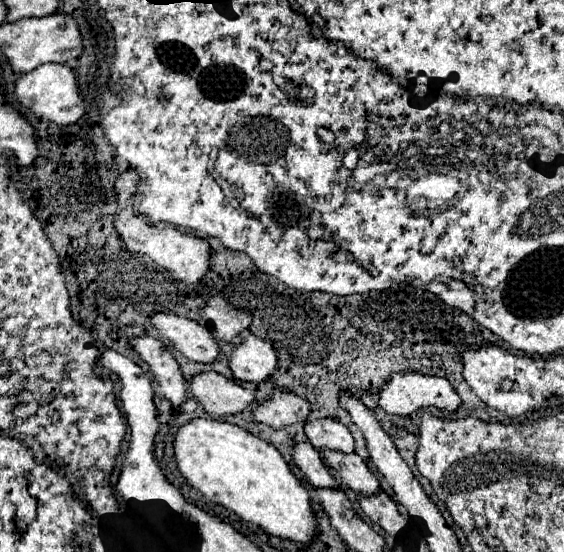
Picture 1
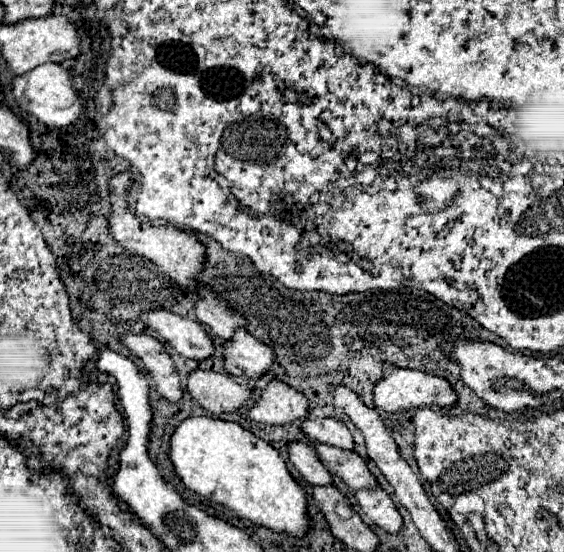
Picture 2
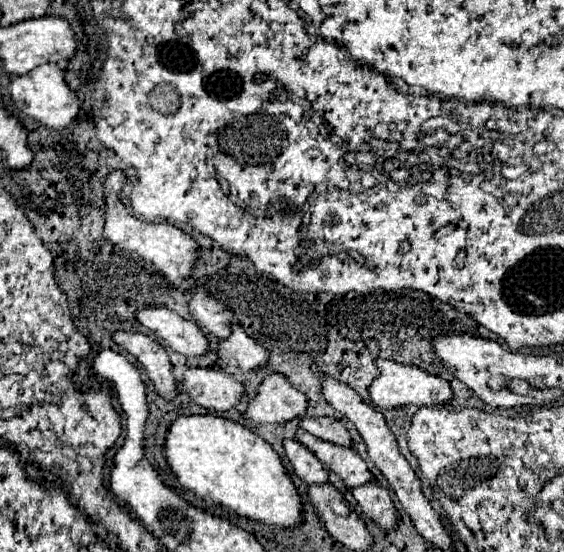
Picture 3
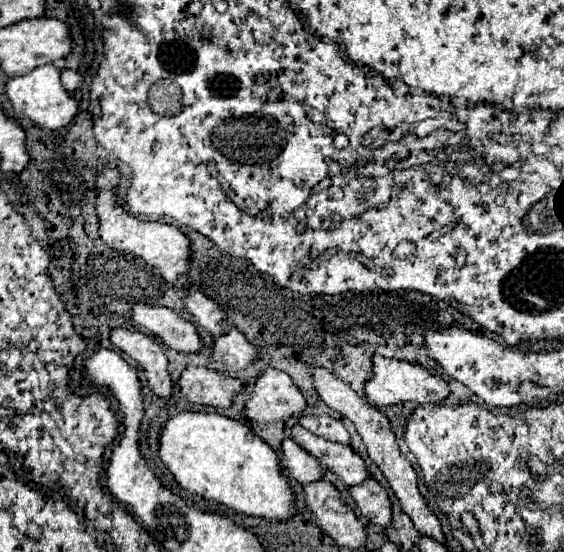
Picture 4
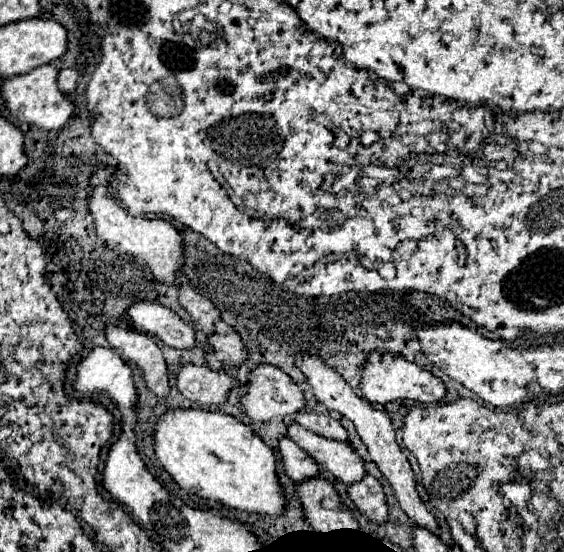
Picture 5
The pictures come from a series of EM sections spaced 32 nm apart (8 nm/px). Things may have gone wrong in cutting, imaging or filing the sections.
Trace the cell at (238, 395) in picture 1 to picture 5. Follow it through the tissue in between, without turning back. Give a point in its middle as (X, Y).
(199, 383)

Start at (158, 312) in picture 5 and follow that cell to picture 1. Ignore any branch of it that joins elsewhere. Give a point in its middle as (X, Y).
(193, 340)

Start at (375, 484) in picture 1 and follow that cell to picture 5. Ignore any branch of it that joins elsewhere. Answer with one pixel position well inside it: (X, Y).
(334, 456)

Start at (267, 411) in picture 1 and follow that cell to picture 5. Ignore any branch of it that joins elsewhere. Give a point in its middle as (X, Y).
(271, 393)

